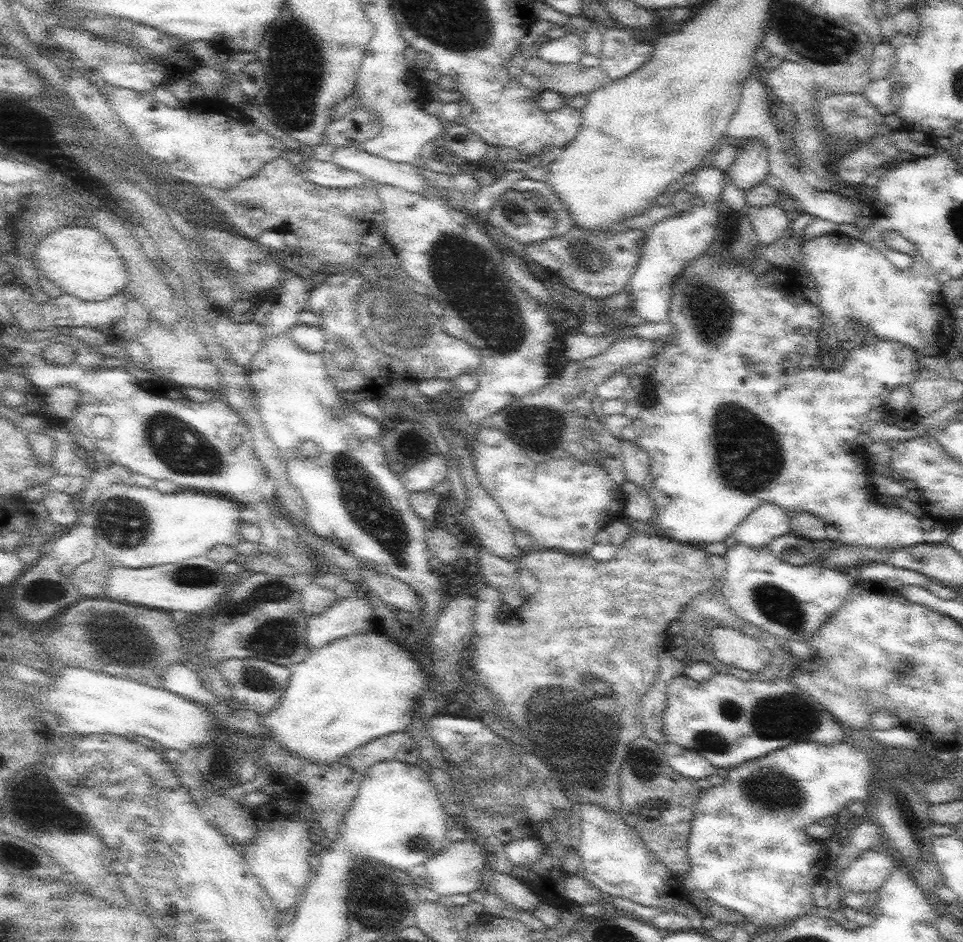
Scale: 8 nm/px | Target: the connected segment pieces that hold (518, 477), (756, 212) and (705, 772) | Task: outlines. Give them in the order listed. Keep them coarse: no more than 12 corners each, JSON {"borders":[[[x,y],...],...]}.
{"borders":[[[499,428],[480,485],[536,548],[589,553],[626,516],[600,463],[536,462]],[[780,206],[748,207],[760,246],[788,235],[793,215]],[[664,744],[668,764],[682,776],[700,780],[716,772],[696,750]]]}

